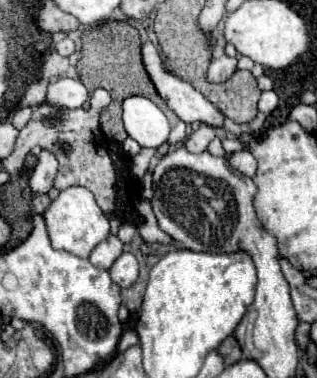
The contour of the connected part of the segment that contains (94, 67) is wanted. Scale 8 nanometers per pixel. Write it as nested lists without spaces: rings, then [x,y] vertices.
[[[103,22],[87,32],[83,32],[81,36],[83,40],[83,58],[77,64],[77,72],[81,76],[81,82],[87,86],[89,92],[97,90],[99,86],[111,90],[113,94],[113,102],[111,106],[103,112],[101,118],[101,130],[105,132],[107,138],[123,142],[127,138],[123,122],[121,122],[121,104],[125,98],[129,96],[145,96],[145,98],[153,98],[153,102],[157,102],[157,106],[167,114],[171,126],[175,126],[175,114],[167,108],[167,104],[161,100],[161,96],[157,94],[145,66],[143,66],[143,58],[141,58],[141,38],[139,32],[129,24],[129,22]]]

